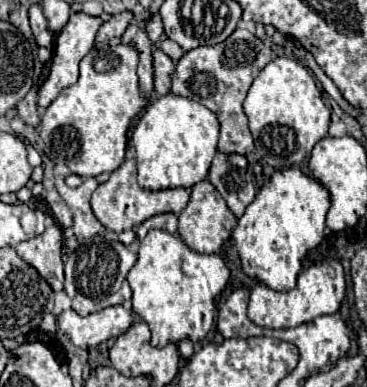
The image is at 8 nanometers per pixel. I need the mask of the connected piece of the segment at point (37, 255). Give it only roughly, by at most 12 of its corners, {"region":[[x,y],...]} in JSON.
{"region":[[62,229],[18,243],[16,253],[60,291],[65,281]]}

